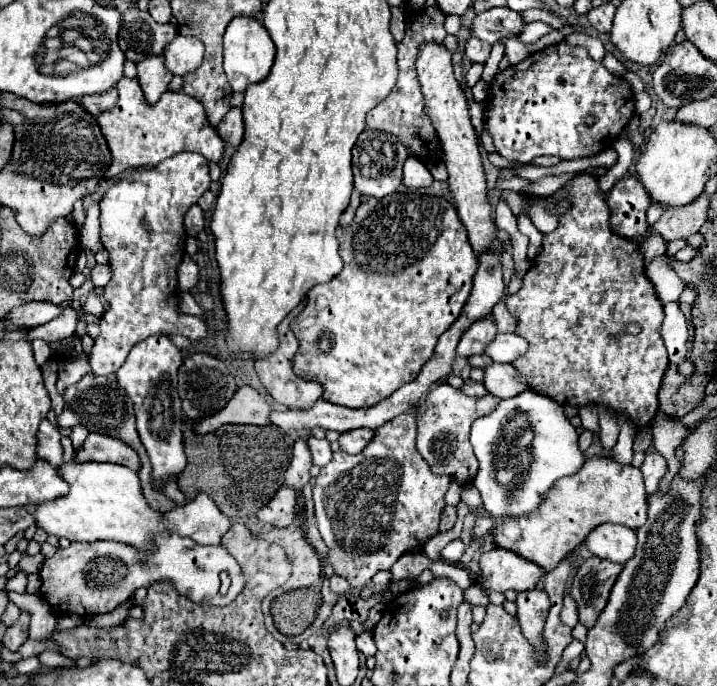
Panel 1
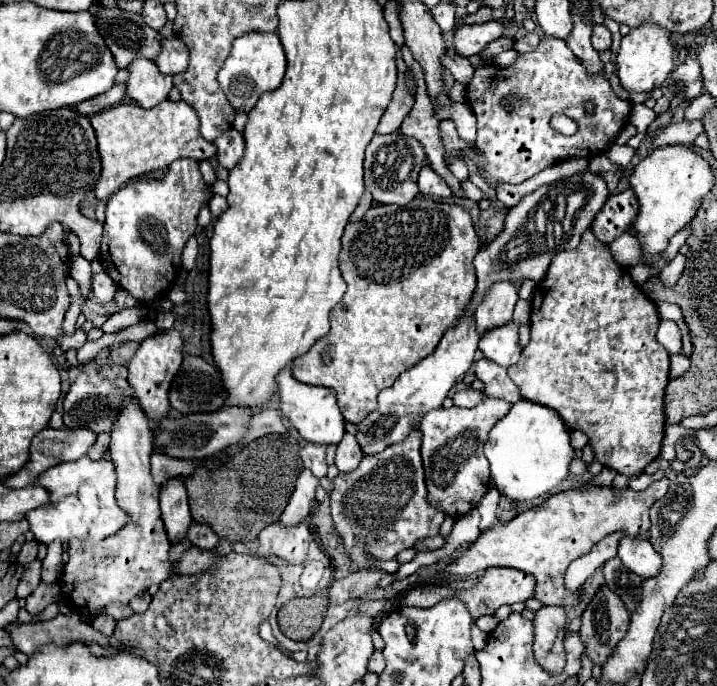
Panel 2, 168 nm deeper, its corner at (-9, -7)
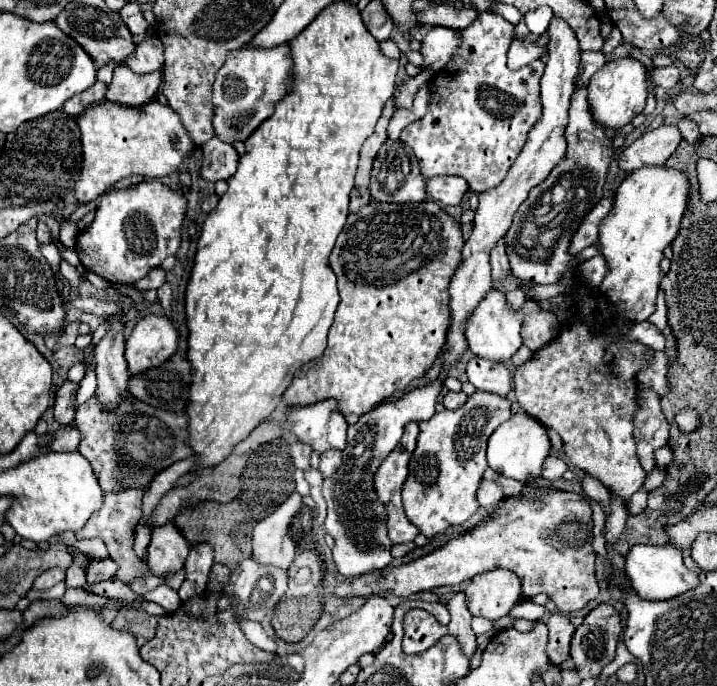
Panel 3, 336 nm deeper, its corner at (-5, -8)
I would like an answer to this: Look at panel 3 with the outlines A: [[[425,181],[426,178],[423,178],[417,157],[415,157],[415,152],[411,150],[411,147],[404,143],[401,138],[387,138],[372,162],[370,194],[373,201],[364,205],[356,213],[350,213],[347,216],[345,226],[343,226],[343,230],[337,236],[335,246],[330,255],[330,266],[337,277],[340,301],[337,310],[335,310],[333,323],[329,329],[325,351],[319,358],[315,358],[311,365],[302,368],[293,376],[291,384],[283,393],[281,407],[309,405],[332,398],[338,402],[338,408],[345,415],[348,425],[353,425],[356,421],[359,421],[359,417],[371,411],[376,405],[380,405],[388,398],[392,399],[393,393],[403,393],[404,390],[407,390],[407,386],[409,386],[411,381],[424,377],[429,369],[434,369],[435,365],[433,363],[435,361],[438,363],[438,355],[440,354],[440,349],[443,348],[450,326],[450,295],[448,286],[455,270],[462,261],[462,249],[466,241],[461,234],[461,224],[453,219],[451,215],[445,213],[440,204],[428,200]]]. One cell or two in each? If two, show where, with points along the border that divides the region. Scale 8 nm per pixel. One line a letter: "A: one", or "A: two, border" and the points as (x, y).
A: two, border (427, 200), (405, 203), (373, 201)

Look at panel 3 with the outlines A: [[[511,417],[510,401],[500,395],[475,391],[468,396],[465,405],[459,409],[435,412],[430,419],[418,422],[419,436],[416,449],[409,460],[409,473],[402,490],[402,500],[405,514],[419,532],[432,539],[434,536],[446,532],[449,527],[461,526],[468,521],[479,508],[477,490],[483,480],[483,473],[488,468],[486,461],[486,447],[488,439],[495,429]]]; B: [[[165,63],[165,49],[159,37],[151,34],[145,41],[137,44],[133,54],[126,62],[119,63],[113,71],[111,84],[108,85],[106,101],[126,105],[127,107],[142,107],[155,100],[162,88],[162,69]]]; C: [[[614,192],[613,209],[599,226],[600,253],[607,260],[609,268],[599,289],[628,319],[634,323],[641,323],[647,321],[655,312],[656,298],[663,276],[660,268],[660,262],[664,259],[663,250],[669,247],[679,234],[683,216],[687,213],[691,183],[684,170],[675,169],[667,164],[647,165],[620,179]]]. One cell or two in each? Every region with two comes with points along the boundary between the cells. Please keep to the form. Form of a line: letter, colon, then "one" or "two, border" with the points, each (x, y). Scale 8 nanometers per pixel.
A: one
B: two, border (126, 62), (130, 68), (139, 73), (155, 70), (161, 71)
C: one

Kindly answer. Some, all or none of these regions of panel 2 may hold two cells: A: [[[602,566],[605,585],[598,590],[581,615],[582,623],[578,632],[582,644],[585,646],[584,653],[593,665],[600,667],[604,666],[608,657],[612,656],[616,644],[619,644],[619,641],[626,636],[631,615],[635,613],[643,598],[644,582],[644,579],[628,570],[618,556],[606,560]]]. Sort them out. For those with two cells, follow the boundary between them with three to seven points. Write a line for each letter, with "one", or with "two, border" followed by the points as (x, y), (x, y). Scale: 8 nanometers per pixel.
A: two, border (605, 585), (620, 599), (630, 615)

